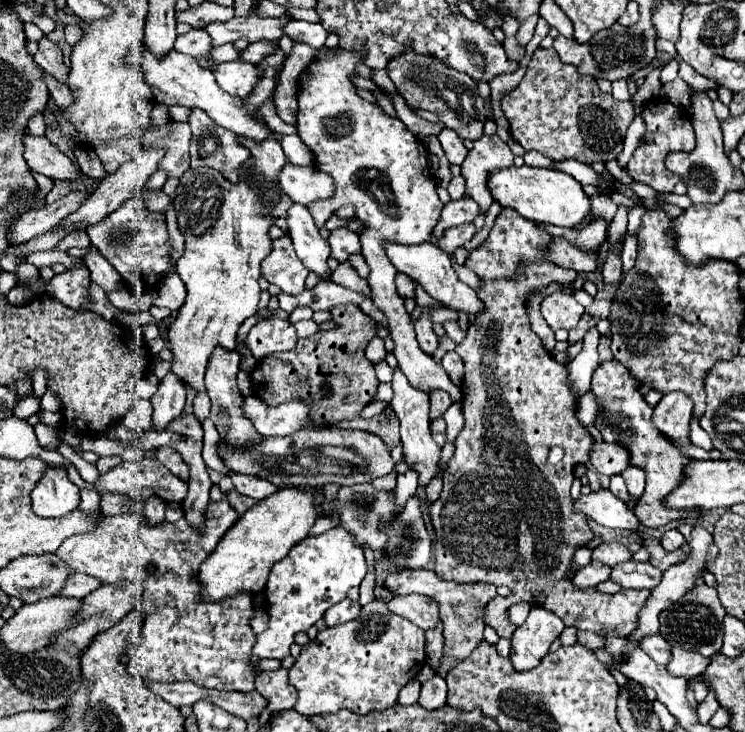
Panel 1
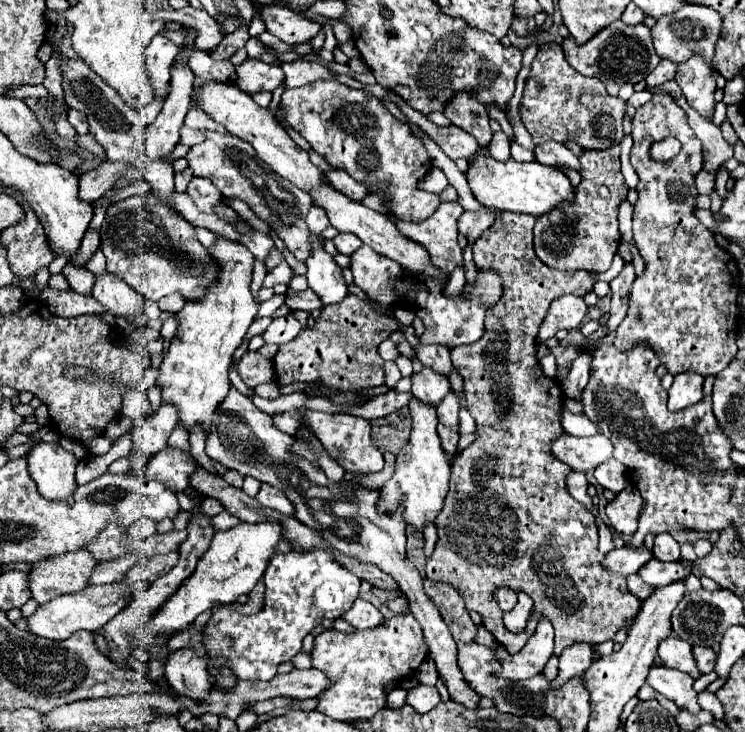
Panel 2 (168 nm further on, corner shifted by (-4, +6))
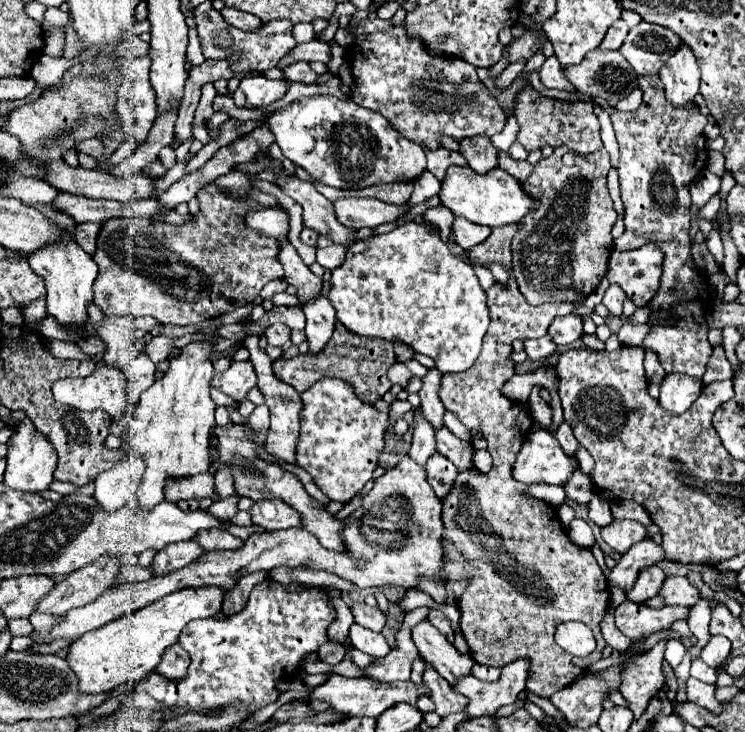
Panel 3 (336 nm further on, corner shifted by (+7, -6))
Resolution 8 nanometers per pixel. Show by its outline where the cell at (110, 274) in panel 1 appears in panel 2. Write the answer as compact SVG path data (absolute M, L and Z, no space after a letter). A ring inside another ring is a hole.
M104 272L96 276L96 284L92 288L92 296L102 302L110 314L116 317L134 317L144 310L142 296L128 288L122 280L116 280L112 272Z

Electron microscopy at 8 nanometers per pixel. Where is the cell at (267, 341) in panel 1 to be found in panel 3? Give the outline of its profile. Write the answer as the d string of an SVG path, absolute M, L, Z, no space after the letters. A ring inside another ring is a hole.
M273 324L265 330L265 336L269 340L269 344L273 346L285 346L291 338L291 328L285 328L285 324Z

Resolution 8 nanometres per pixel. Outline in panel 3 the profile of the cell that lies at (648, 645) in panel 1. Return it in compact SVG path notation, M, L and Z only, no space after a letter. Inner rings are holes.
M691 678L687 682L687 700L699 704L701 708L705 708L709 712L721 712L721 702L715 700L715 686L703 684L695 678Z

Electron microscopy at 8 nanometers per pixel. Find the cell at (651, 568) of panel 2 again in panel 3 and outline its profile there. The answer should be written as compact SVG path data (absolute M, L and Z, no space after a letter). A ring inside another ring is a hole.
M673 576L663 582L663 588L659 596L665 598L665 604L677 604L677 606L695 606L701 600L699 588L695 588L687 578Z

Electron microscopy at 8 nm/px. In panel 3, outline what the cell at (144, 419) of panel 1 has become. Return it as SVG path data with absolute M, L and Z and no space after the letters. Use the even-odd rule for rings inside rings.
M99 362L95 372L87 378L63 378L53 384L53 396L57 402L67 404L77 410L105 410L113 420L121 420L127 410L125 396L125 376L123 372Z

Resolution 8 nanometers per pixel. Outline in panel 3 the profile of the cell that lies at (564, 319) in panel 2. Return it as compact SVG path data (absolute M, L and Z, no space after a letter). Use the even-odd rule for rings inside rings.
M571 314L555 318L547 332L557 346L567 346L585 334L583 332L583 320L579 316L571 316Z

